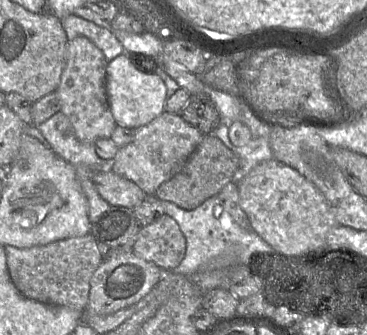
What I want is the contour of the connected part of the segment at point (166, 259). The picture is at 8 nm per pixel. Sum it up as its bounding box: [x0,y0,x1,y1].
[132,213,186,270]

